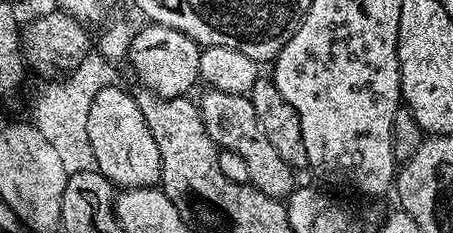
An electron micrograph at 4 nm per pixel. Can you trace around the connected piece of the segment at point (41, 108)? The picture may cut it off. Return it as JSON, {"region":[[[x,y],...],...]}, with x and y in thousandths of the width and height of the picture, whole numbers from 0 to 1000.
{"region":[[[196,215],[159,309],[148,318],[143,335],[148,343],[137,365],[102,386],[75,451],[71,532],[121,635],[152,755],[163,742],[216,730],[212,674],[194,597],[194,481],[216,391],[254,369],[263,352],[260,305],[254,288],[256,279],[232,249],[219,215]]]}

